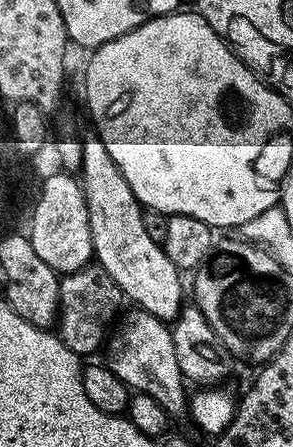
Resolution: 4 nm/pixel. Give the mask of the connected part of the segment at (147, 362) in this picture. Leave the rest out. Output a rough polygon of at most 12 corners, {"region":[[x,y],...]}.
{"region":[[147,311],[121,316],[106,366],[131,392],[188,411],[170,327]]}

